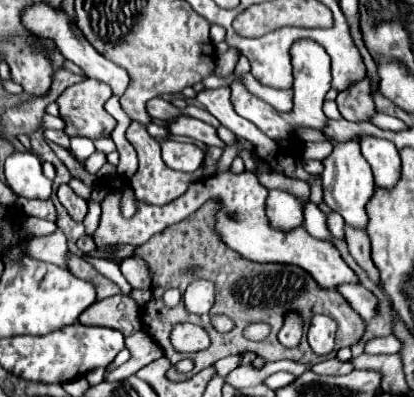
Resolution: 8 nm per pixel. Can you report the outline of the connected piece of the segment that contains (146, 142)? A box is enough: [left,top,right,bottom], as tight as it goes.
[126,121,205,205]

